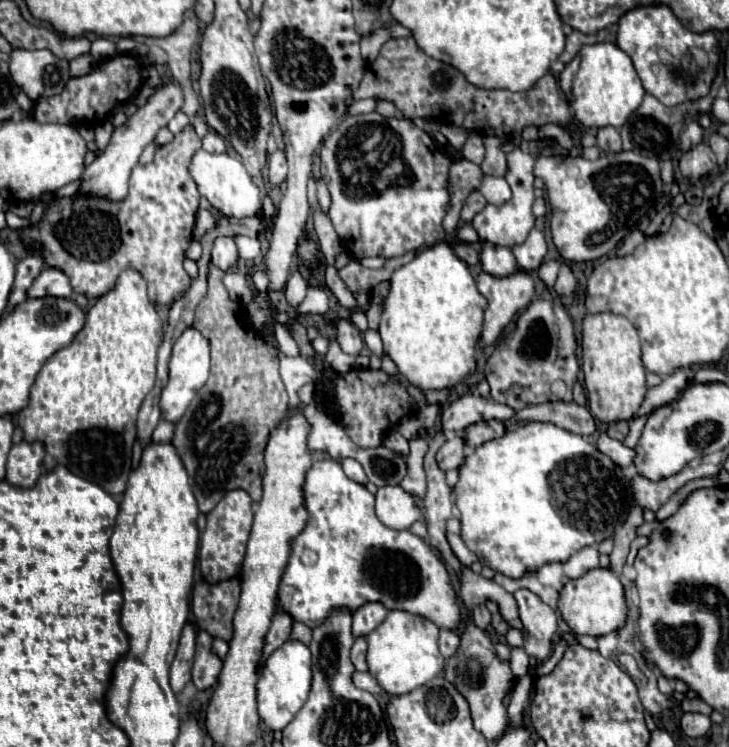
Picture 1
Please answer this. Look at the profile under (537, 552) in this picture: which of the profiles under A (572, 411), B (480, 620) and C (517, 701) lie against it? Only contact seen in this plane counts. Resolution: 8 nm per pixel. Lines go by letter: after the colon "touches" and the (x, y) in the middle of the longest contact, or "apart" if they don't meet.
A: touches (559, 427)
B: apart
C: apart

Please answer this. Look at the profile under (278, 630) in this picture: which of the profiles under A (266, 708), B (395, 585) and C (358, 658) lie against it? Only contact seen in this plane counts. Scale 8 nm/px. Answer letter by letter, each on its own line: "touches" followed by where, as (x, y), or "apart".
A: touches (274, 649)
B: touches (290, 614)
C: apart

